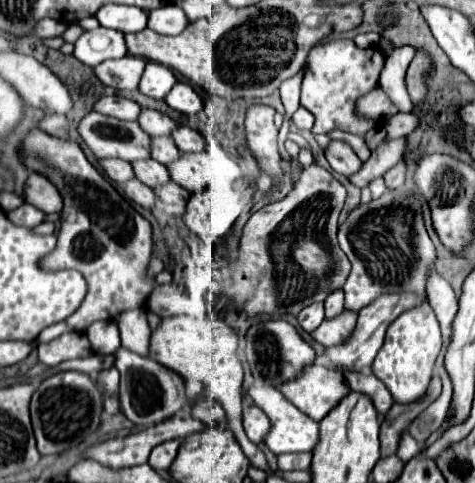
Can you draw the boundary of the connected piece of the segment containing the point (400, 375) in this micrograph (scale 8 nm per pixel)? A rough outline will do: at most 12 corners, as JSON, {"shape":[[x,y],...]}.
{"shape":[[431,305],[399,315],[373,375],[417,401],[441,351]]}

